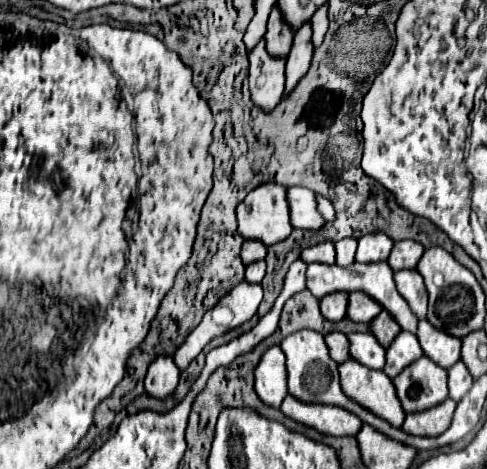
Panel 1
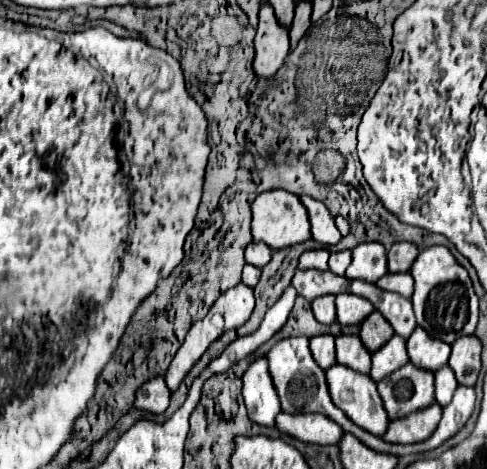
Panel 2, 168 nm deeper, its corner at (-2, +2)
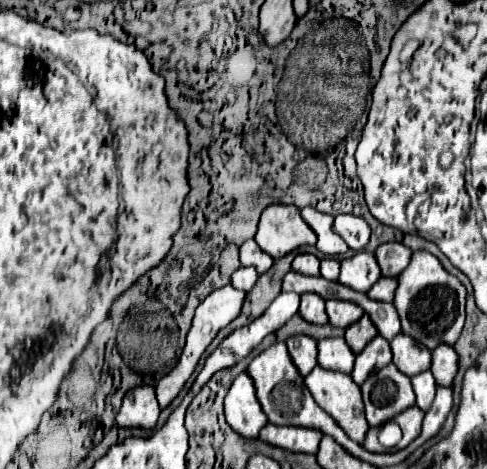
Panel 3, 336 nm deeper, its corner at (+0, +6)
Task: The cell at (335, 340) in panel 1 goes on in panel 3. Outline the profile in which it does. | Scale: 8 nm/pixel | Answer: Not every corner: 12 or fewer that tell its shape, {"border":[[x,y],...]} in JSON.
{"border":[[310,336],[286,340],[290,358],[306,376],[316,366],[316,340]]}

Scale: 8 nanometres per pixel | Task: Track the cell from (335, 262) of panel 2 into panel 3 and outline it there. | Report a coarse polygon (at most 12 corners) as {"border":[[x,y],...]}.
{"border":[[322,260],[320,276],[338,280],[340,262]]}

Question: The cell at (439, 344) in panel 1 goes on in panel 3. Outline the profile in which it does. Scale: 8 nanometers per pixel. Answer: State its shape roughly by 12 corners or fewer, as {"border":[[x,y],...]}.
{"border":[[406,334],[390,340],[394,366],[406,376],[430,368],[432,352]]}

